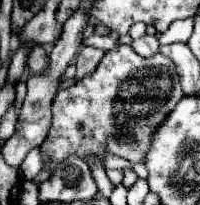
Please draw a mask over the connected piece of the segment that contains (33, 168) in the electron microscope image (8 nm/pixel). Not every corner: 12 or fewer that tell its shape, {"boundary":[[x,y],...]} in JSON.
{"boundary":[[38,147],[24,159],[20,173],[30,181],[42,171]]}

